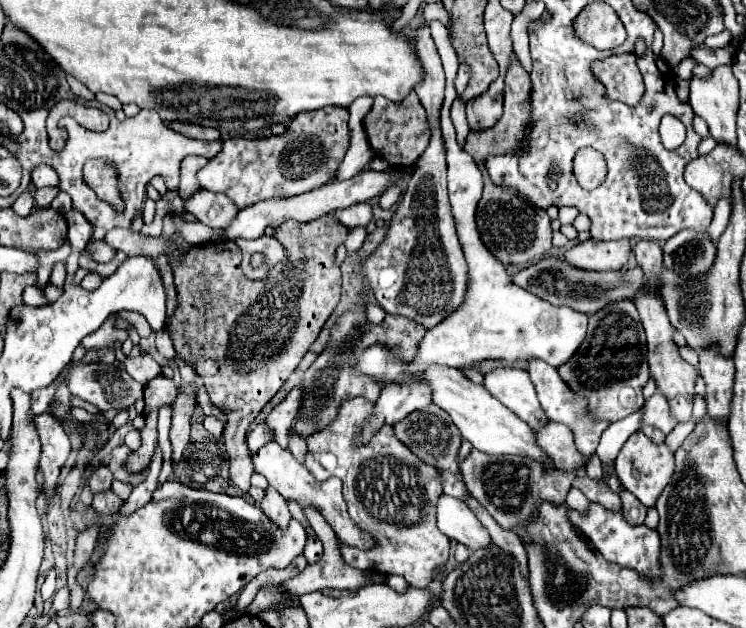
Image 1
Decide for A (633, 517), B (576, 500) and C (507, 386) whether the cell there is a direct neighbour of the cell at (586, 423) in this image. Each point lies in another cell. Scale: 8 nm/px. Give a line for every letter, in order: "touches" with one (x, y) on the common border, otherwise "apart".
A: apart
B: apart
C: touches (536, 393)

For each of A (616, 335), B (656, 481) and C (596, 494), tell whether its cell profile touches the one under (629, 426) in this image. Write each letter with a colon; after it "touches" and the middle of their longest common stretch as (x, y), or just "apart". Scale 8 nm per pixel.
A: touches (627, 415)
B: touches (617, 455)
C: touches (610, 488)

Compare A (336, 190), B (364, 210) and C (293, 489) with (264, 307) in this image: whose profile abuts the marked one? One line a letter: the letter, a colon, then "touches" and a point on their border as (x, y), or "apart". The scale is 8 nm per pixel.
A: touches (304, 222)
B: touches (339, 222)
C: touches (252, 463)

